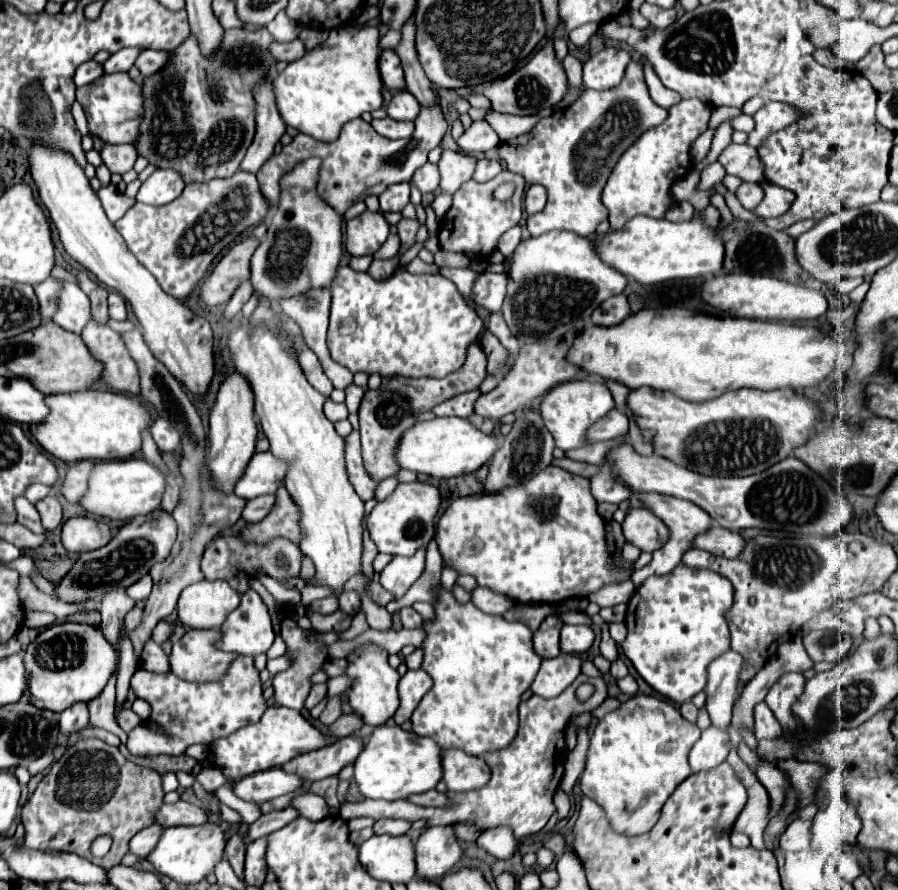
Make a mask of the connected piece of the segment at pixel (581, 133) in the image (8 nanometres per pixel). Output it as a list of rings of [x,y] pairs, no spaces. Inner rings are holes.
[[[642,60],[628,64],[620,86],[612,90],[584,90],[568,108],[542,118],[528,134],[500,144],[500,160],[510,172],[526,178],[528,184],[542,184],[548,190],[548,204],[542,212],[528,216],[528,232],[540,236],[550,230],[570,230],[590,236],[608,218],[600,196],[604,182],[616,166],[616,158],[652,126],[664,122],[668,110],[654,104],[644,82]]]

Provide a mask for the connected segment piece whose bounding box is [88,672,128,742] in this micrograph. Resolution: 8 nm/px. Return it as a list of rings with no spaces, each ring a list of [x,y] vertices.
[[[116,672],[110,678],[108,686],[96,696],[92,698],[92,702],[88,702],[90,708],[90,724],[96,728],[106,728],[110,732],[114,732],[116,736],[120,736],[122,742],[126,742],[126,732],[116,724],[114,720],[114,702],[116,702]]]

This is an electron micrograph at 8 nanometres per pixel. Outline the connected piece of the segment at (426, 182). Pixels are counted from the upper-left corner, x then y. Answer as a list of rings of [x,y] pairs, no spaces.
[[[426,162],[422,168],[416,170],[414,174],[414,184],[422,190],[422,192],[434,192],[440,184],[440,174],[438,174],[438,166]]]

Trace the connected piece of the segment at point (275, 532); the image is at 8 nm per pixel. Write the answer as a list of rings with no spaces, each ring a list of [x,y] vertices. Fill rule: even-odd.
[[[280,486],[272,512],[262,522],[244,524],[240,530],[244,530],[244,538],[256,538],[256,542],[268,542],[268,538],[282,536],[300,544],[300,510],[296,510],[296,504],[288,498],[288,490]]]

